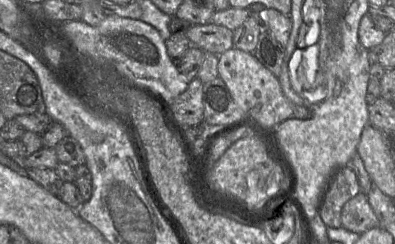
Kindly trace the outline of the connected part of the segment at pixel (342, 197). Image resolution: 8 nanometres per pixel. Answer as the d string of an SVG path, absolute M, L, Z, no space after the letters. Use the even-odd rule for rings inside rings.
M348 166L336 171L323 196L319 215L327 227L340 228L341 211L344 204L355 197L360 190L356 174Z

